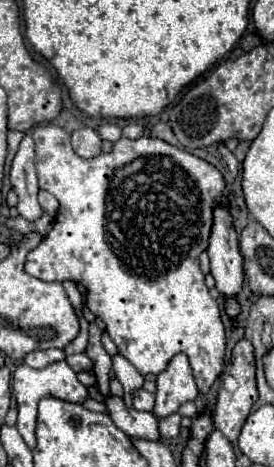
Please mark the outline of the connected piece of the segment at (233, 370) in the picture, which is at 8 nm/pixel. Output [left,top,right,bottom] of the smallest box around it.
[213,339,257,441]

